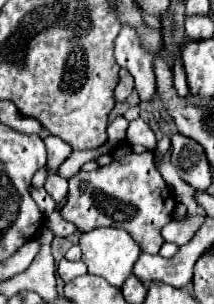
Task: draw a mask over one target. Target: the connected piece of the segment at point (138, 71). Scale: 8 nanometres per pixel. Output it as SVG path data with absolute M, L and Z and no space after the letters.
M123 26L115 40L115 60L121 68L127 68L133 74L141 102L153 102L155 74L151 68L151 54L143 50L135 30L129 26Z

